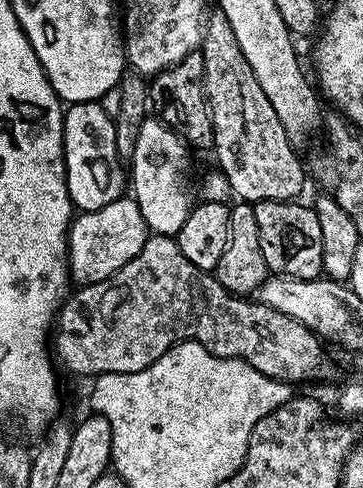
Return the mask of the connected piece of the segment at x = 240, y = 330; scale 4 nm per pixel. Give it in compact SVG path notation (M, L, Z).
M150 233L148 240L143 244L142 251L133 260L125 264L123 268L115 272L114 275L111 275L106 282L82 285L70 293L68 299L62 302L60 310L57 311L55 333L52 335L51 342L55 347L56 361L60 365L62 362L73 374L89 374L88 376L139 372L143 368L155 364L155 360L159 360L159 356L166 354L178 342L198 342L220 358L242 358L247 364L251 364L251 368L263 372L263 376L271 376L280 382L290 384L298 384L297 382L321 382L324 378L329 378L333 374L333 366L329 363L328 356L325 355L323 348L325 346L322 339L305 327L303 323L292 319L289 315L284 315L283 312L277 312L275 308L264 306L259 301L246 300L244 297L230 294L228 290L223 288L223 284L219 284L217 277L210 273L210 271L195 268L195 264L191 264L191 260L187 260L187 256L183 256L183 252L179 252L179 244L176 237L154 233Z

